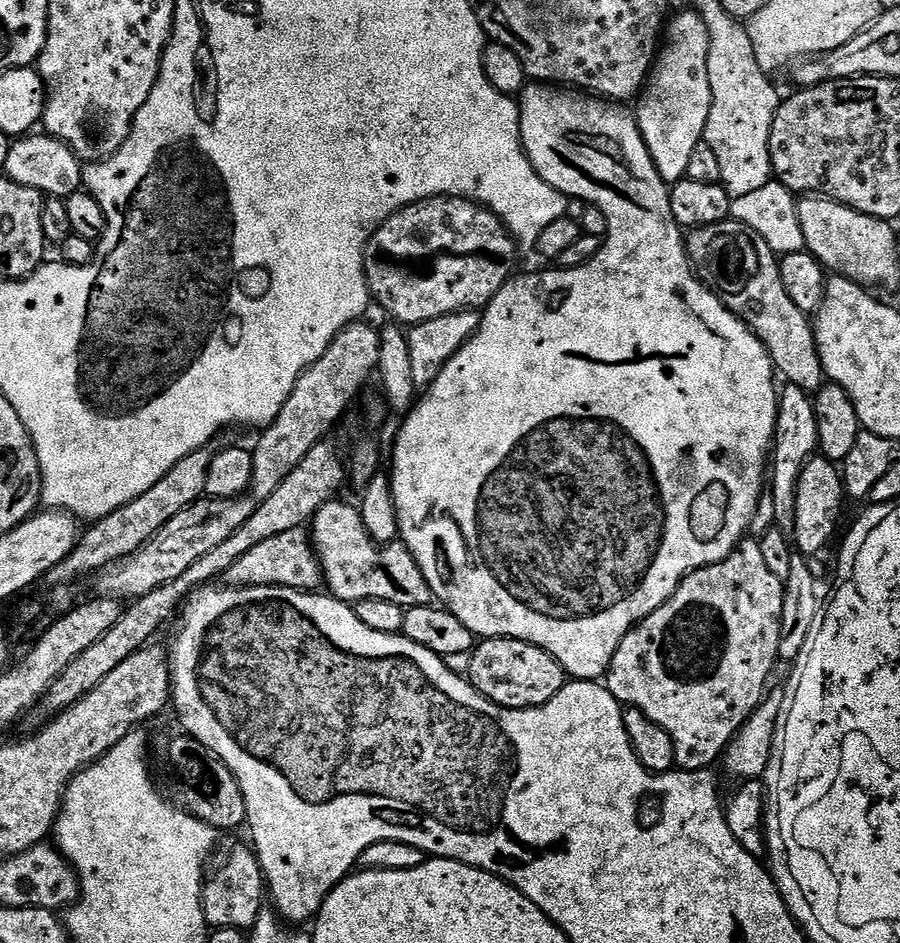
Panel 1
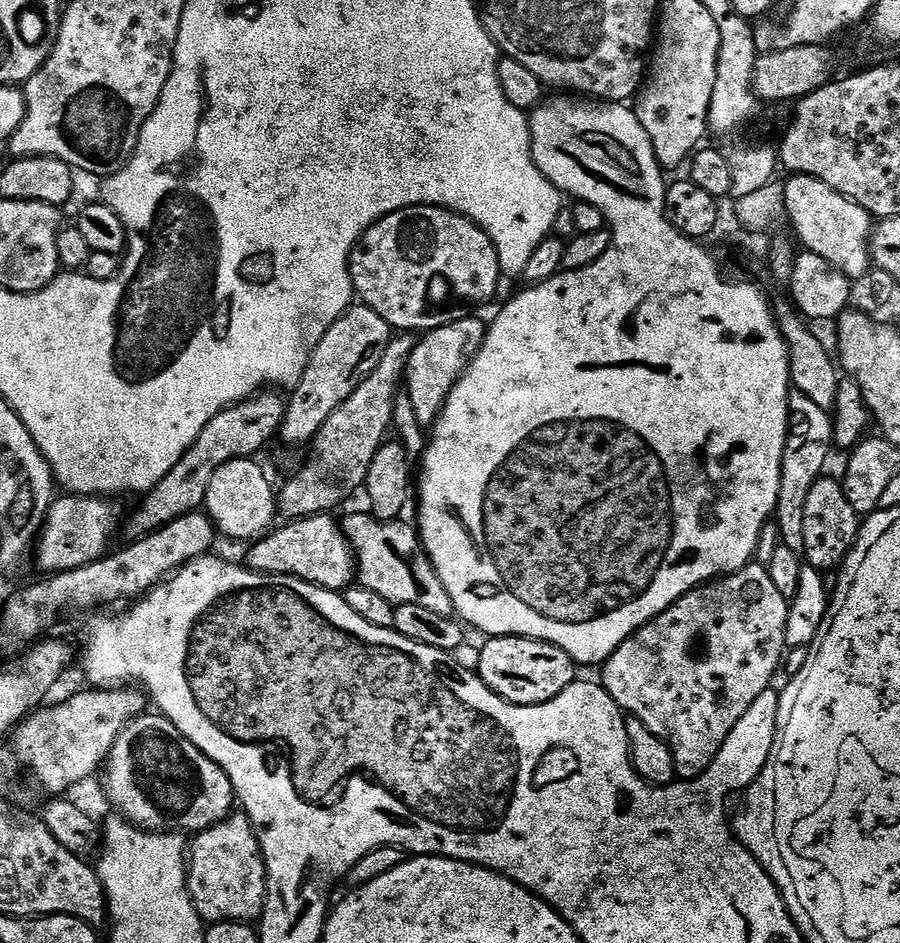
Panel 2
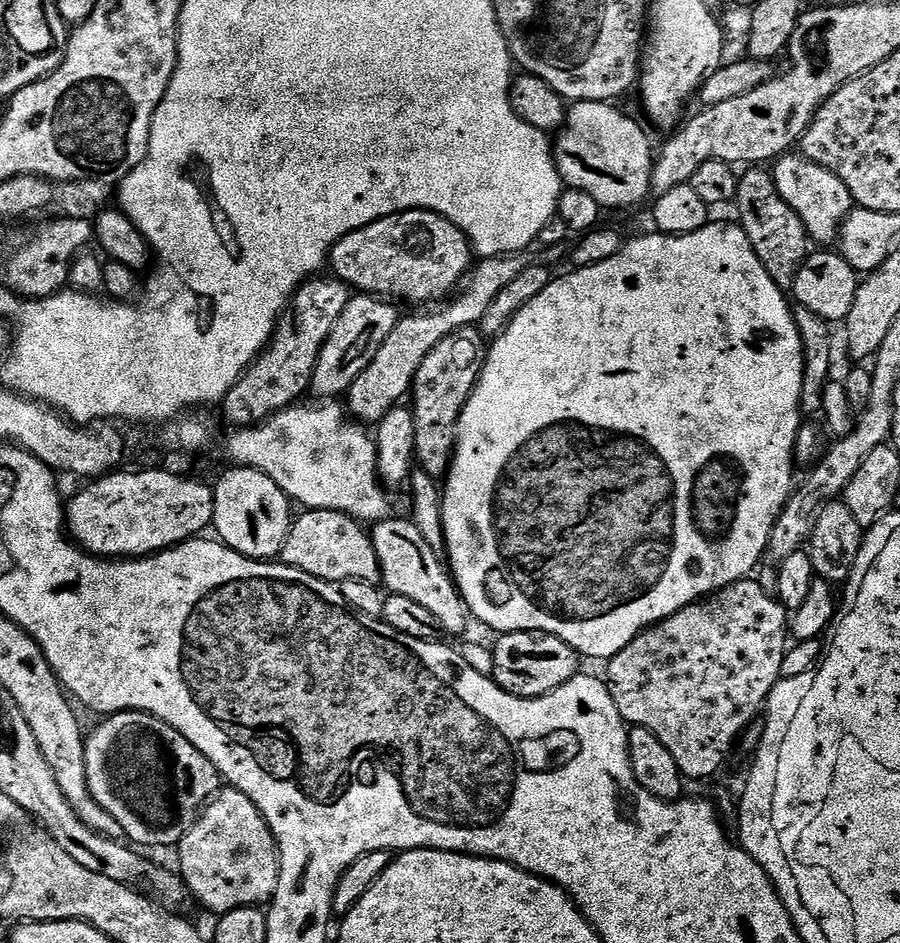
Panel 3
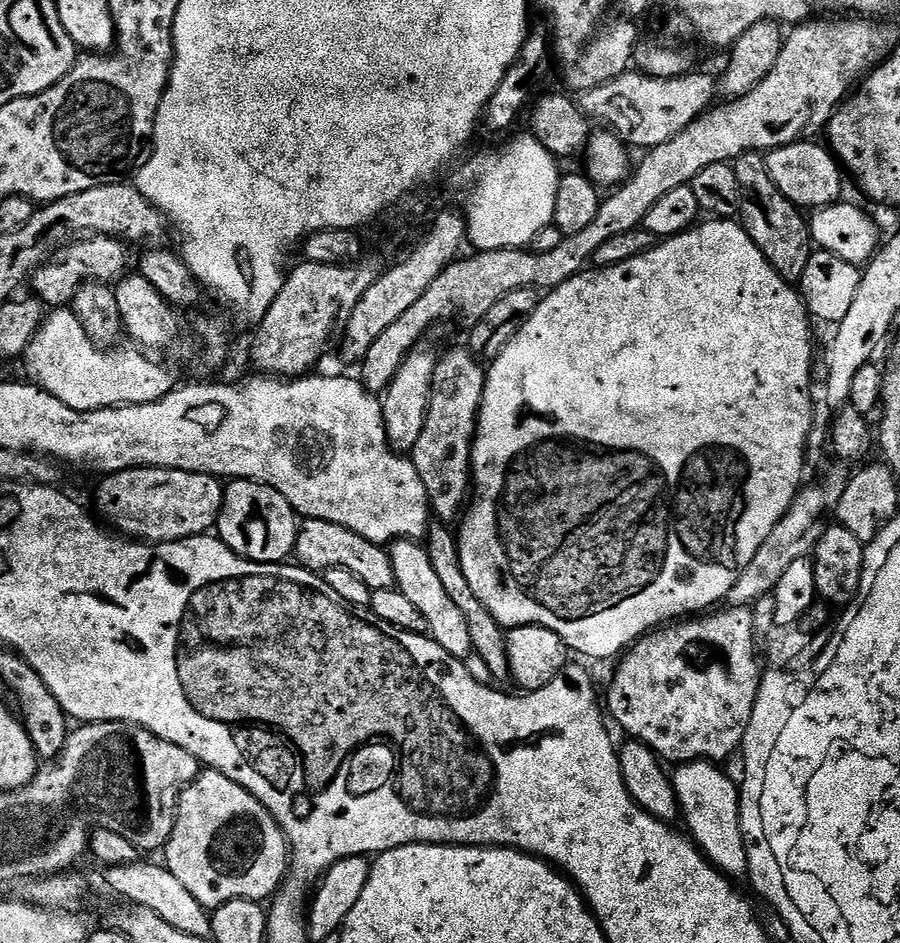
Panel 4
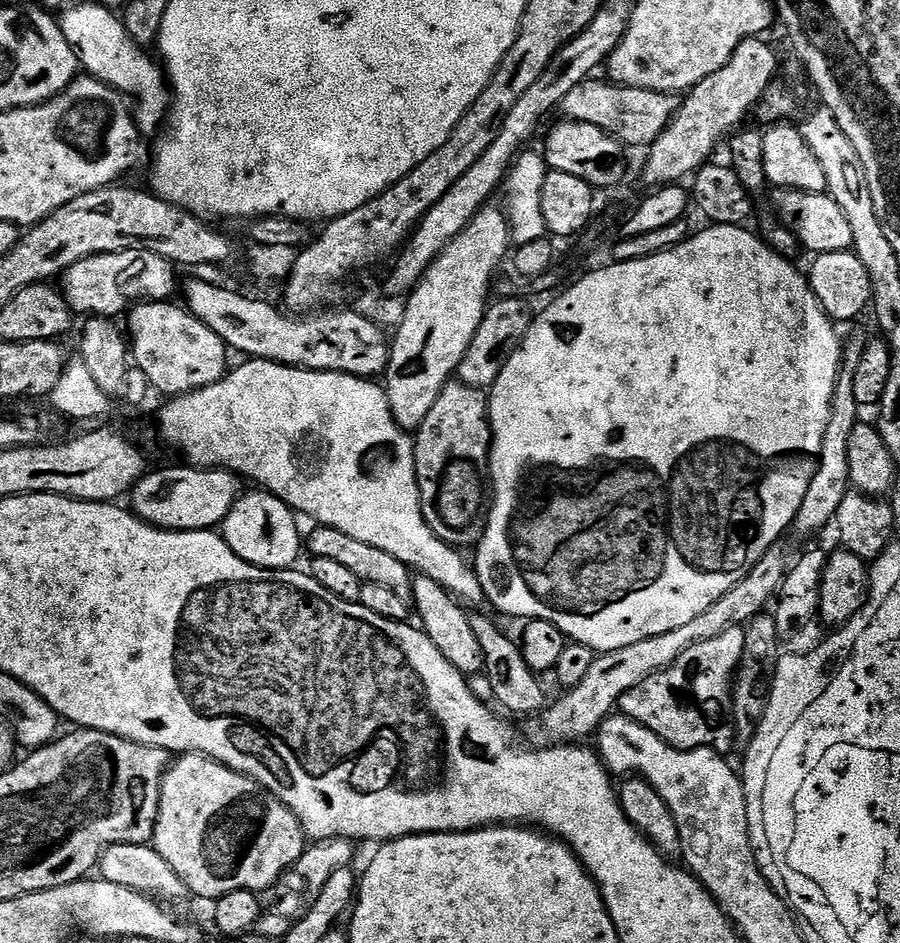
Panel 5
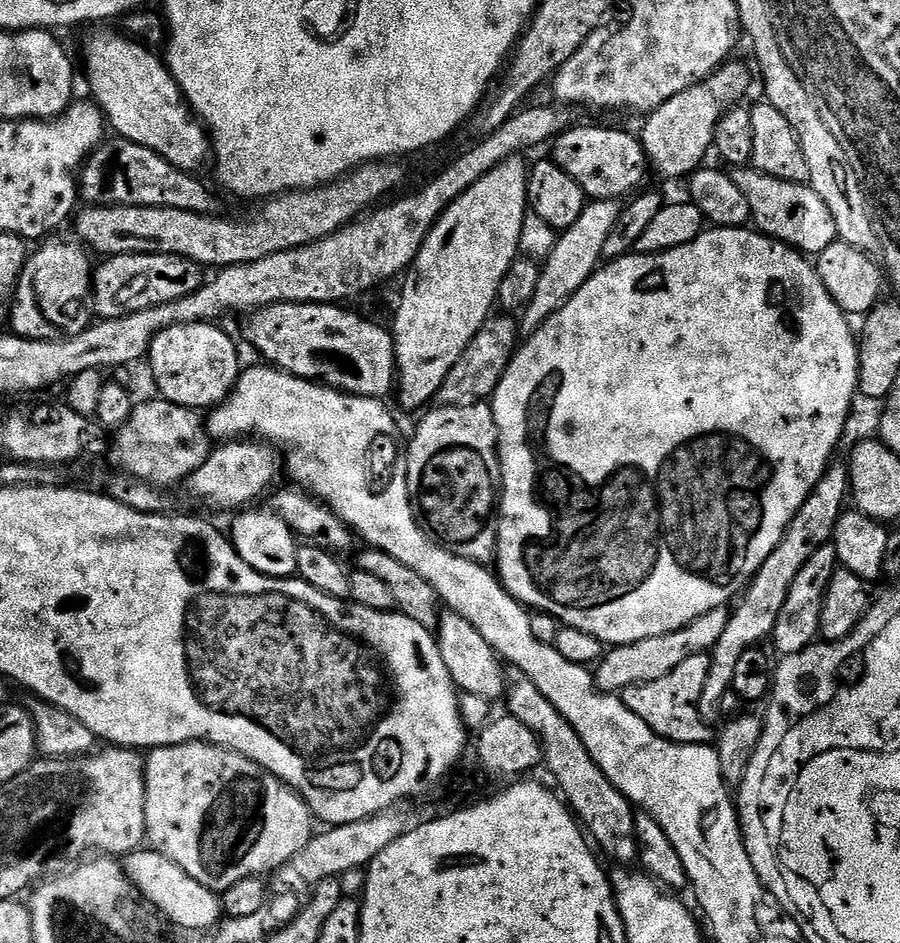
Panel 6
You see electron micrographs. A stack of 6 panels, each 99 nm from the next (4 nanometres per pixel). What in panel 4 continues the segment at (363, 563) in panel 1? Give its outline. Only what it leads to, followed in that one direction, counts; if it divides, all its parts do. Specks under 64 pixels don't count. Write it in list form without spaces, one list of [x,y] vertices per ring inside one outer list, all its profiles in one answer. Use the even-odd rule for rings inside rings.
[[[397,540],[391,545],[390,555],[396,588],[402,594],[406,594],[406,598],[410,598],[414,606],[418,606],[422,618],[426,618],[428,623],[431,639],[436,640],[438,646],[442,646],[442,650],[446,650],[452,656],[463,658],[469,655],[472,652],[472,643],[470,630],[466,630],[466,618],[462,618],[458,606],[454,606],[454,602],[450,602],[450,597],[446,595],[446,589],[442,587],[437,571],[431,566],[427,547],[415,540]]]

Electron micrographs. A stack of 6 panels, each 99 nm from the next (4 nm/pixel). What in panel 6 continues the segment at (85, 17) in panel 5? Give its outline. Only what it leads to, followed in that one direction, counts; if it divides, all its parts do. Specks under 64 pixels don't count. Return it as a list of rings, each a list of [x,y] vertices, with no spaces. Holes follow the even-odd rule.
[[[94,33],[84,52],[88,59],[88,84],[96,91],[95,103],[99,104],[111,131],[113,128],[119,139],[146,146],[169,160],[175,168],[195,173],[207,156],[209,159],[209,133],[184,99],[171,68],[151,51],[155,52],[124,34]]]

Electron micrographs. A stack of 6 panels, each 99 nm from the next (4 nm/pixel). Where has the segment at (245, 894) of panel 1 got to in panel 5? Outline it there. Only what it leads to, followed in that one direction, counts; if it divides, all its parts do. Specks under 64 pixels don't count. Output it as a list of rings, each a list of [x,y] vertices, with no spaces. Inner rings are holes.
[[[185,752],[169,763],[151,843],[156,852],[170,862],[174,874],[182,878],[189,893],[209,902],[238,890],[264,894],[267,888],[279,882],[287,868],[289,871],[299,862],[306,849],[306,837],[298,818],[281,800],[270,795],[254,778],[227,768],[209,756],[201,756],[199,752]]]

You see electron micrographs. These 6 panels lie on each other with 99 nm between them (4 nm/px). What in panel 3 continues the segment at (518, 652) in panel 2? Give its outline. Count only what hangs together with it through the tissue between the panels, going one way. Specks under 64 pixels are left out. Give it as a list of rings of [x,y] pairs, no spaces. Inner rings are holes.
[[[506,632],[492,648],[494,670],[491,677],[496,685],[512,696],[524,696],[534,700],[555,692],[571,676],[577,675],[576,668],[582,663],[581,657],[566,642],[556,636],[545,636],[543,632]]]

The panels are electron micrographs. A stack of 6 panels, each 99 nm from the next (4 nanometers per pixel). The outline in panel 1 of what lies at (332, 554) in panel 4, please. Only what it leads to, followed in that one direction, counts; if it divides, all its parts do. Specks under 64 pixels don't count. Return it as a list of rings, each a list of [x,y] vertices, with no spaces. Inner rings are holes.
[[[295,528],[242,554],[242,558],[226,570],[223,579],[233,588],[293,588],[299,592],[316,592],[324,584],[324,572],[309,533],[304,528]]]

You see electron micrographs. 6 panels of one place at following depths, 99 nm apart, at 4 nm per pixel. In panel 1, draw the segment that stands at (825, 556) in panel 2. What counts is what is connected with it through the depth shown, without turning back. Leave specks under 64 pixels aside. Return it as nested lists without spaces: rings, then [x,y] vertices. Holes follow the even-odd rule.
[[[813,455],[802,466],[797,482],[795,551],[805,558],[818,555],[835,538],[836,531],[840,528],[839,520],[844,512],[844,504],[846,505],[846,497],[841,469],[824,456]]]

